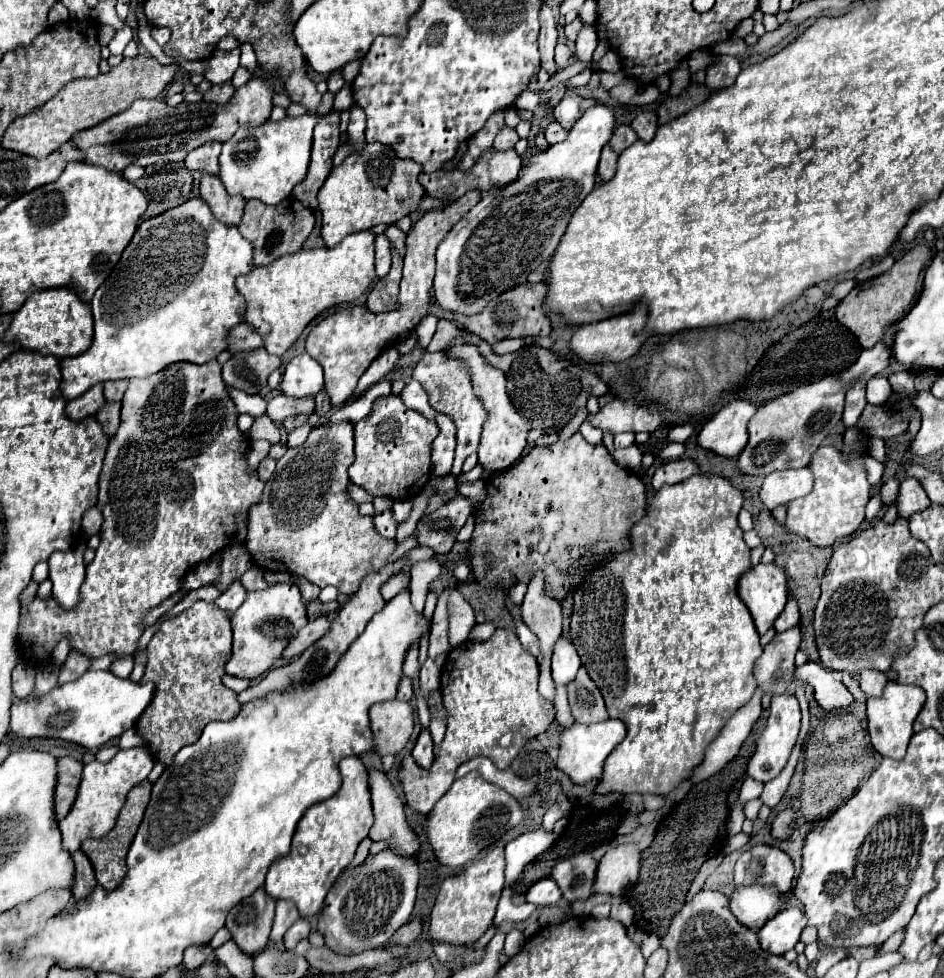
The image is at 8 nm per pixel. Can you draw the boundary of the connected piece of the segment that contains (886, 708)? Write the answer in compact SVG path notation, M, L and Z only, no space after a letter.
M887 682L883 694L879 698L867 698L867 720L869 720L869 736L873 748L881 756L903 758L907 752L909 738L913 734L913 722L925 702L925 690L919 686L907 686L899 682Z

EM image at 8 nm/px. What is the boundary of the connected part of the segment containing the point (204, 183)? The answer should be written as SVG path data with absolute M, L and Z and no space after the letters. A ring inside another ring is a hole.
M203 172L199 192L201 192L201 198L213 210L215 218L219 218L221 222L233 224L233 226L237 226L241 222L245 198L243 196L229 196L219 176Z

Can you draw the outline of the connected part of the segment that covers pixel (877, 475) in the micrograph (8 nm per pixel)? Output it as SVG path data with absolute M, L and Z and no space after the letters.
M867 456L865 466L867 466L867 478L869 478L869 484L871 484L871 486L879 486L879 484L881 484L881 478L883 478L885 466L883 466L881 462L877 462L875 458L871 458L871 456Z

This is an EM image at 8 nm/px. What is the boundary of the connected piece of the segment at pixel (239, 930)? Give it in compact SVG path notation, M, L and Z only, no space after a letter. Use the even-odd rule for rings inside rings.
M263 888L239 902L227 916L225 928L231 932L233 942L249 956L261 952L267 946L271 932L271 910L275 916L275 900L271 900Z

